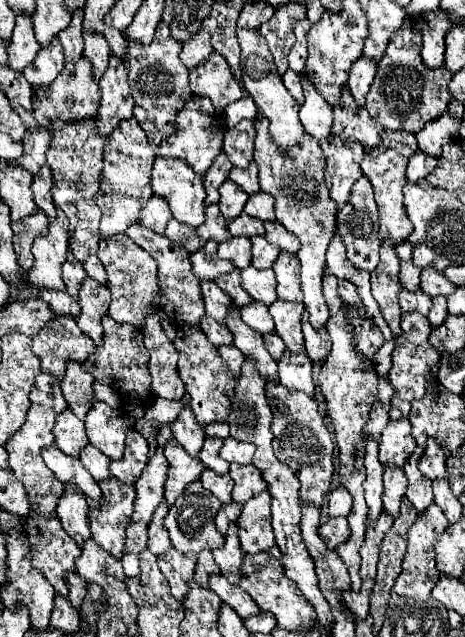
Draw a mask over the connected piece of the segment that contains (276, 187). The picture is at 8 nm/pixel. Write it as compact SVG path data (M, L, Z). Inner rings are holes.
M258 121L256 125L256 151L254 151L254 161L260 169L260 189L270 193L276 203L276 219L290 231L294 233L302 247L298 251L298 261L300 261L300 273L302 273L302 291L304 291L304 307L310 313L310 323L314 327L324 327L330 313L326 309L326 301L322 301L322 269L326 267L324 255L326 247L330 243L330 237L334 235L334 225L336 225L336 213L338 205L332 201L328 187L324 183L324 167L326 167L326 157L320 149L320 143L314 141L314 137L306 135L302 143L298 143L290 153L282 153L274 141L270 141L268 125L266 121Z

